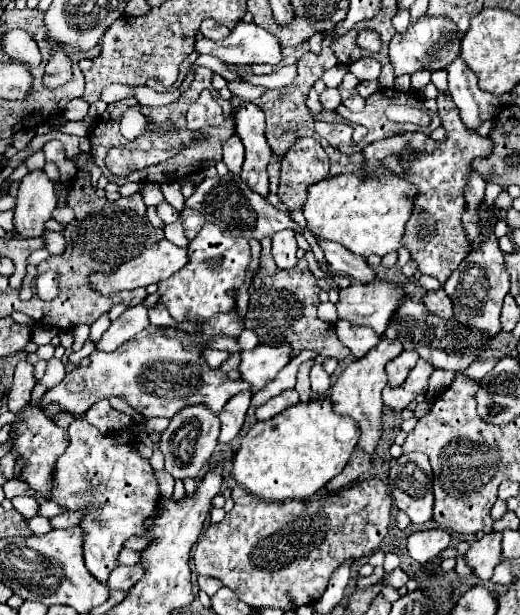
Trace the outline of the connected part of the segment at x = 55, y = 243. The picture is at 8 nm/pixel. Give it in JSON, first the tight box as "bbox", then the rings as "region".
{"bbox":[44,231,66,253],"region":[[[46,231],[44,237],[46,237],[46,249],[48,249],[50,253],[62,253],[62,251],[66,249],[66,241],[64,241],[64,235],[62,235],[62,233]]]}

